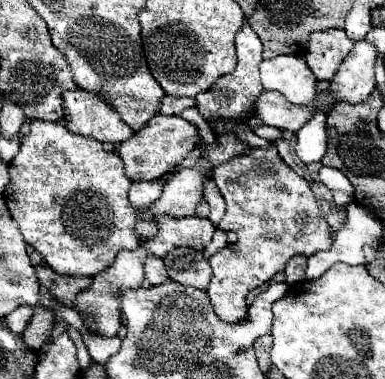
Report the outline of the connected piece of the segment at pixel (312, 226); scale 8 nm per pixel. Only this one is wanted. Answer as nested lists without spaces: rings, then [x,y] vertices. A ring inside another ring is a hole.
[[[270,143],[266,149],[254,147],[248,155],[236,155],[236,159],[220,163],[212,179],[226,201],[226,215],[218,227],[234,231],[238,241],[232,245],[232,251],[218,251],[210,257],[212,279],[208,297],[220,319],[236,323],[248,315],[244,299],[252,289],[270,281],[278,271],[284,271],[288,259],[294,255],[310,257],[316,251],[330,249],[334,237],[308,181],[280,159],[276,143]]]

